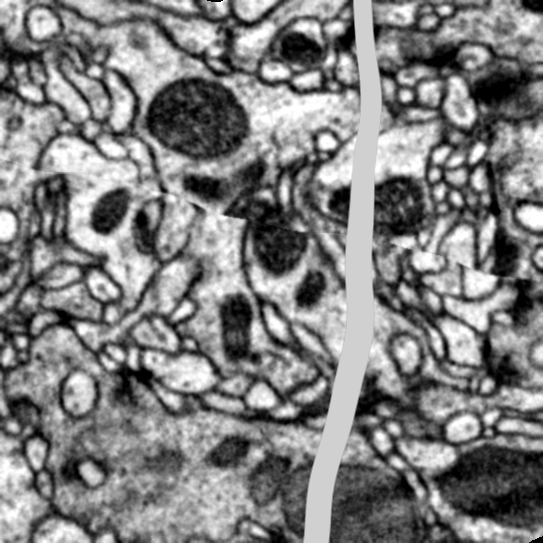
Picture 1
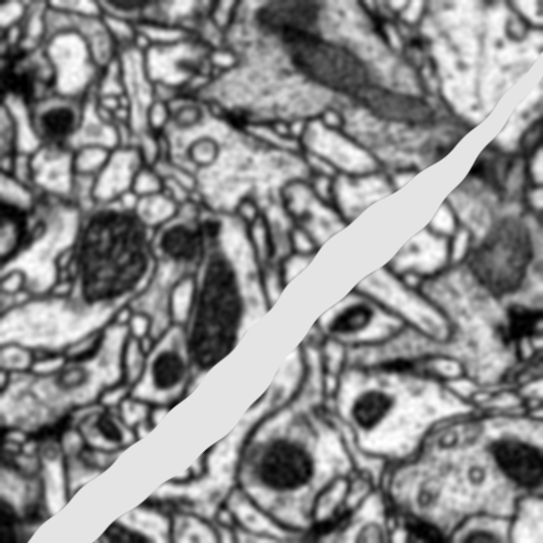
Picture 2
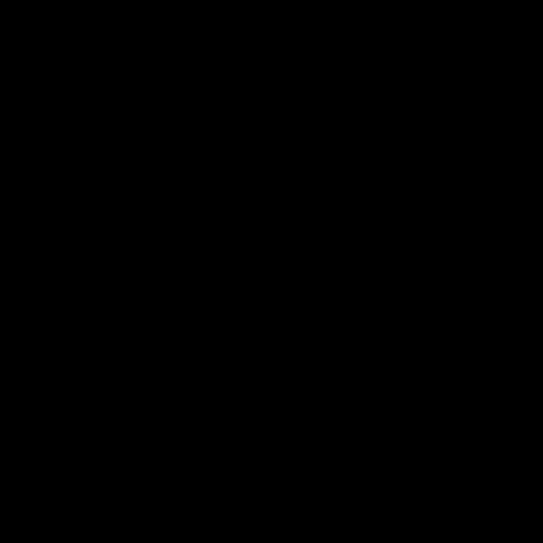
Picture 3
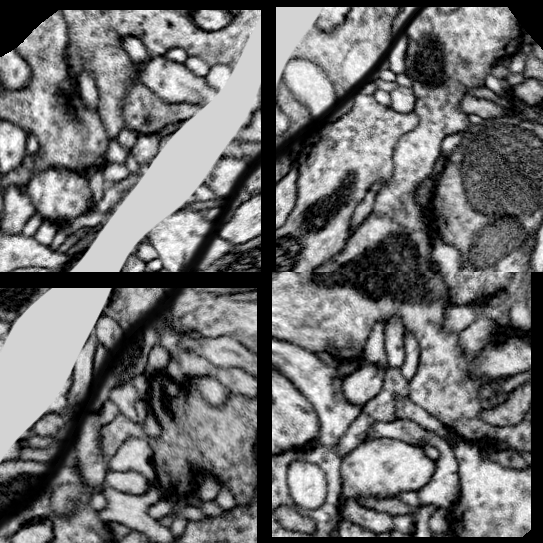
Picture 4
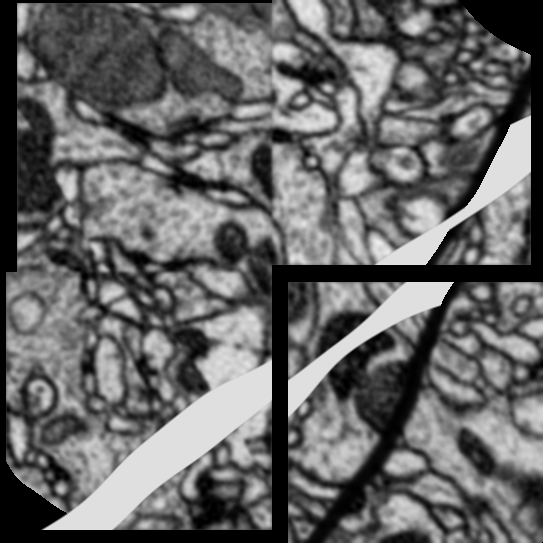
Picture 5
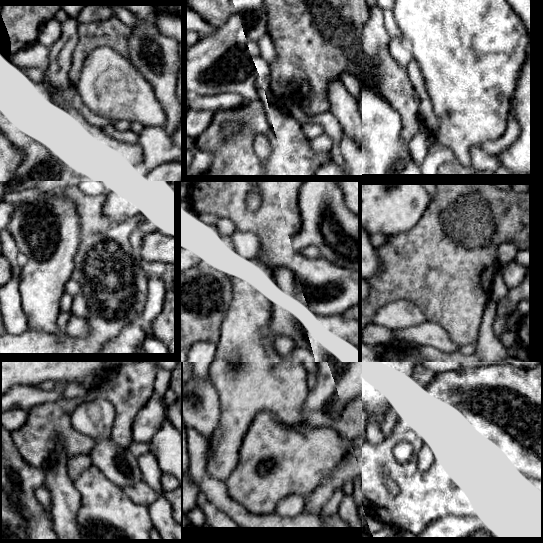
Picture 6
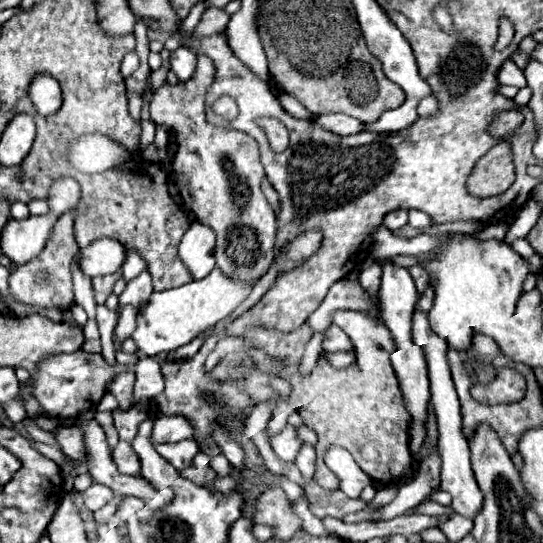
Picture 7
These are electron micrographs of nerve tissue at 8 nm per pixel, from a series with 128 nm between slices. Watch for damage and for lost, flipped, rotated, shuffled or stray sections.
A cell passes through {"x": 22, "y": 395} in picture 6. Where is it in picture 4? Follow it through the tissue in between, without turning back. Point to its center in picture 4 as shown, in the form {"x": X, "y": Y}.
{"x": 60, "y": 199}

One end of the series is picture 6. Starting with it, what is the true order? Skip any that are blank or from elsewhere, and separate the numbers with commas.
6, 2, 1, 5, 4, 7

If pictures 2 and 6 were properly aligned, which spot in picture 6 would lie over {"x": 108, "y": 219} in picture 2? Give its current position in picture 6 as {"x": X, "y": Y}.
{"x": 102, "y": 253}

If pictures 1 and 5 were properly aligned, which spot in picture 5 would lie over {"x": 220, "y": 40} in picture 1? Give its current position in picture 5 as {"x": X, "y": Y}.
{"x": 408, "y": 471}

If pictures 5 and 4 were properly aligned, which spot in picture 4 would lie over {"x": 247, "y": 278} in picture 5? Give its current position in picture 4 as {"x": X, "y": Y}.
{"x": 221, "y": 251}

